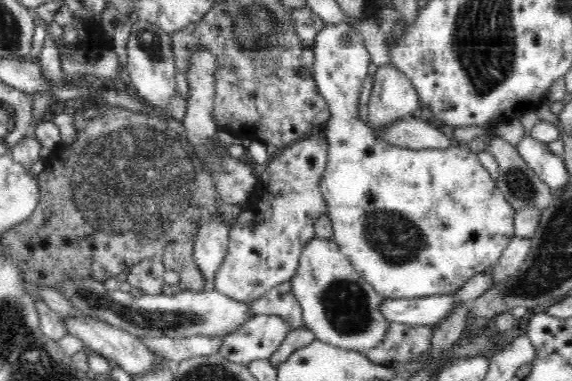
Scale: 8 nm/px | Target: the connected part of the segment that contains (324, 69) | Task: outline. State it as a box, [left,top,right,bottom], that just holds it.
[312,23,516,299]

